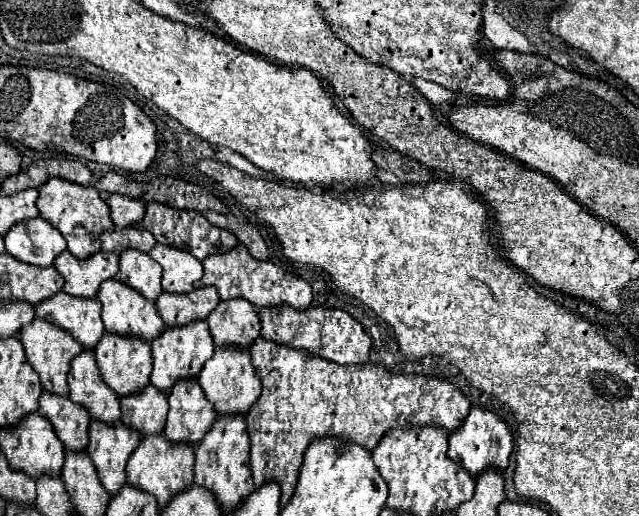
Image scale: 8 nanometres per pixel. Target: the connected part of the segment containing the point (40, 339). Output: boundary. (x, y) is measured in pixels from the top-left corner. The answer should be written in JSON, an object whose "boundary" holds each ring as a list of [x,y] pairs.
{"boundary":[[[34,318],[34,322],[26,326],[26,330],[20,334],[20,342],[24,346],[26,360],[40,376],[42,388],[52,394],[68,394],[66,376],[70,370],[70,362],[82,352],[82,346],[78,346],[78,342],[70,338],[70,334],[62,334],[62,330],[54,330],[48,322],[42,322],[40,318]]]}

